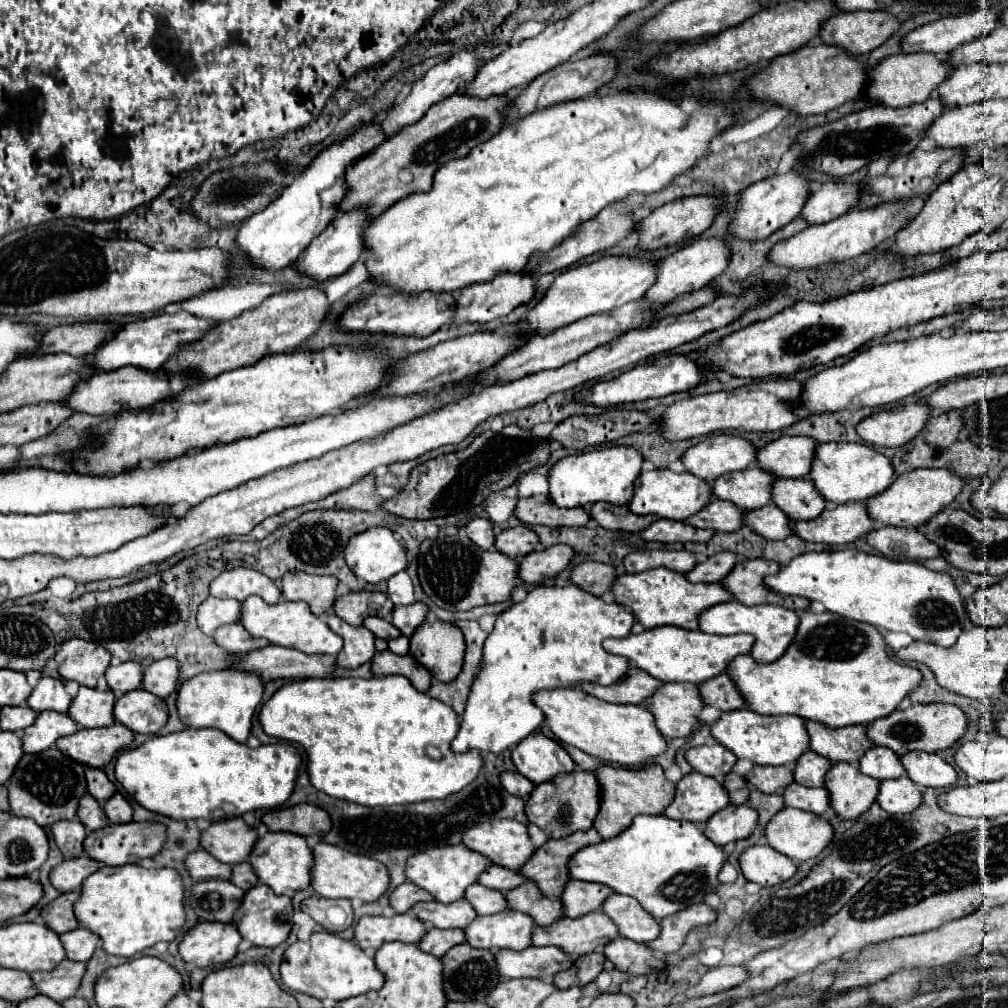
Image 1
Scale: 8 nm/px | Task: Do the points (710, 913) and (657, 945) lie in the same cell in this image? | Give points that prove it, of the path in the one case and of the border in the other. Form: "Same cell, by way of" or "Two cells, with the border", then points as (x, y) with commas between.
Same cell, by way of (685, 928)

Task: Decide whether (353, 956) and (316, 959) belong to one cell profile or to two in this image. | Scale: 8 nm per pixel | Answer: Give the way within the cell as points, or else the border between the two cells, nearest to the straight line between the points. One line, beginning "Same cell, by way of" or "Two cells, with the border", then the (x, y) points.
Same cell, by way of (331, 959)

